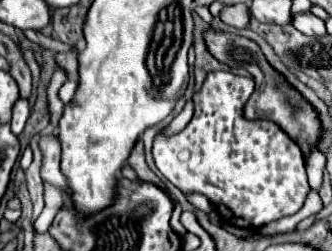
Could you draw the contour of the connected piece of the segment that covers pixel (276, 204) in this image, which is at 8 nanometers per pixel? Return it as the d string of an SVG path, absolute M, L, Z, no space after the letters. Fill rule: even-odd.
M225 71L207 73L199 93L193 95L195 115L189 125L173 137L157 135L153 143L153 159L157 169L183 193L203 193L213 205L223 223L241 229L257 229L281 217L297 213L309 193L305 159L299 145L273 121L247 121L243 117L243 105L251 97L255 81Z

